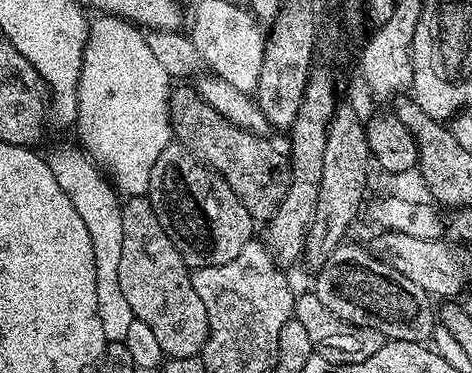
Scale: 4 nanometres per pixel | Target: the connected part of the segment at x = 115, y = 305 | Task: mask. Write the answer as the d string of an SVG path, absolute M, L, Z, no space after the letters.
M73 146L57 147L50 155L48 154L46 161L53 178L57 181L57 186L68 195L69 202L73 204L73 208L88 229L93 249L97 312L101 320L101 330L104 331L108 343L122 343L130 323L135 320L133 310L130 309L129 302L122 293L121 282L118 281L118 263L121 262L124 238L121 219L122 203L116 189L98 165L80 147Z

